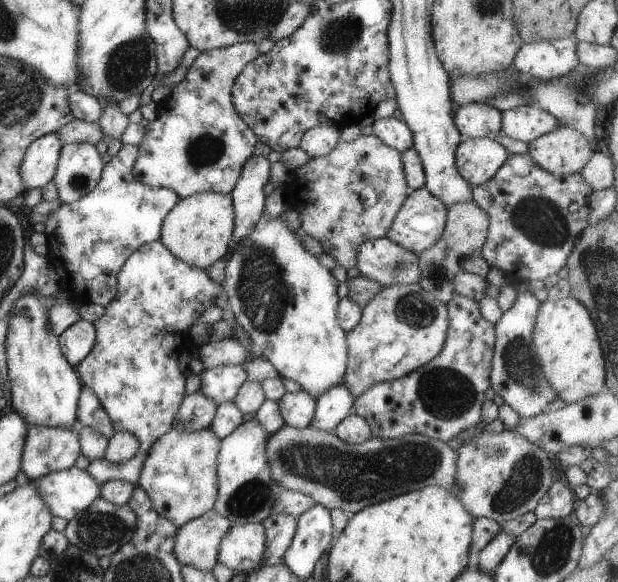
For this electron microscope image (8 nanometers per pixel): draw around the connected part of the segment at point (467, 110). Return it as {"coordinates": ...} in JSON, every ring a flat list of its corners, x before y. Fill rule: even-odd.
{"coordinates":[[470,103,456,107,453,121,465,138,497,139,502,135,502,113,487,103]]}

